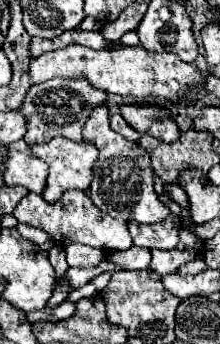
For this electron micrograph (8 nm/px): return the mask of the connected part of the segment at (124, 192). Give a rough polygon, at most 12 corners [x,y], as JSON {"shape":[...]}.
{"shape":[[106,105],[82,135],[100,151],[88,193],[114,219],[154,223],[170,209],[150,155],[110,129]]}

